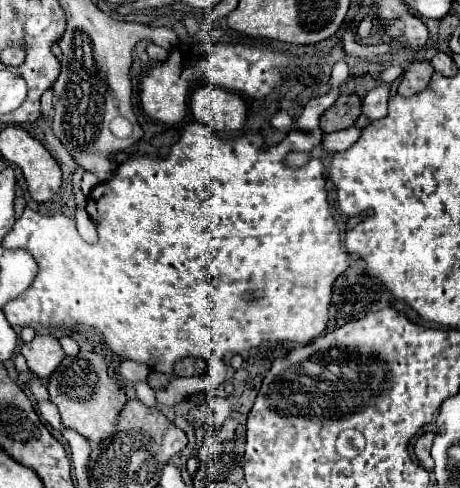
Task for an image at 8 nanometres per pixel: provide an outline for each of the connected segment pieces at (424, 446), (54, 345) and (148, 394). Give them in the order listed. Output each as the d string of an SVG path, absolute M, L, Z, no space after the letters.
M423 433L423 435L417 439L417 443L415 443L415 455L417 455L419 463L421 463L427 471L433 469L433 459L431 459L431 455L429 455L431 445L433 445L433 439L435 439L433 433Z
M35 335L31 343L23 343L21 353L27 367L41 379L47 379L57 369L57 363L61 363L65 357L59 341L51 335Z
M143 381L143 383L137 383L137 399L143 403L143 405L147 405L147 407L157 407L157 403L155 403L155 391L147 385L147 381Z

